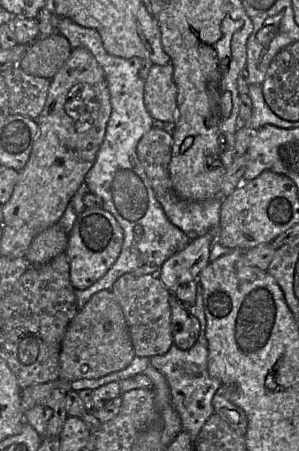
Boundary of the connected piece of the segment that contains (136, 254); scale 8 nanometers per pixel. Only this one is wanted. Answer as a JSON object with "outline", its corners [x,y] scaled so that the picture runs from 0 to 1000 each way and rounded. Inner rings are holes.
{"outline":[[[184,38],[184,67],[227,89],[241,109],[278,104],[298,111],[348,157],[371,255],[321,355],[281,404],[308,430],[341,441],[341,461],[381,479],[415,521],[401,563],[348,612],[291,641],[251,641],[261,692],[321,647],[371,643],[381,625],[418,605],[522,610],[545,583],[639,532],[555,481],[458,346],[468,308],[518,279],[482,228],[485,177],[465,169],[475,131],[368,122],[321,67],[268,58],[231,40]]]}

